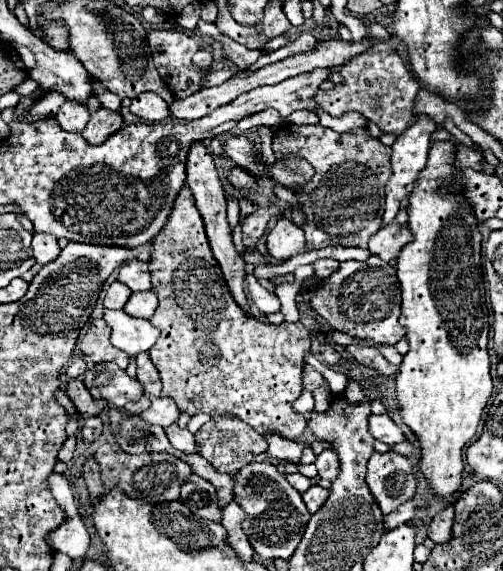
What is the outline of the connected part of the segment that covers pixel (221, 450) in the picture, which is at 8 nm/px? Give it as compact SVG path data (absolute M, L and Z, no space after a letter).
M221 415L221 419L209 419L197 433L195 433L199 455L205 457L219 473L237 473L245 463L251 463L255 455L263 453L267 441L263 435L253 431L241 419L233 419L233 415Z

